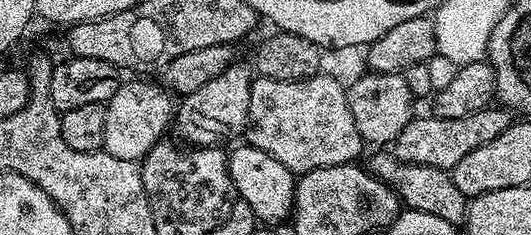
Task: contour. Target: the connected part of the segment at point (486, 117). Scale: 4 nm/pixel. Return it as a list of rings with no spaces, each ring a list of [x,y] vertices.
[[[495,108],[473,111],[473,115],[465,115],[465,119],[445,119],[434,115],[412,116],[411,122],[403,128],[401,135],[397,135],[393,143],[395,158],[410,165],[424,165],[451,171],[465,155],[497,139],[497,135],[501,135],[511,126],[512,114],[506,108]]]

